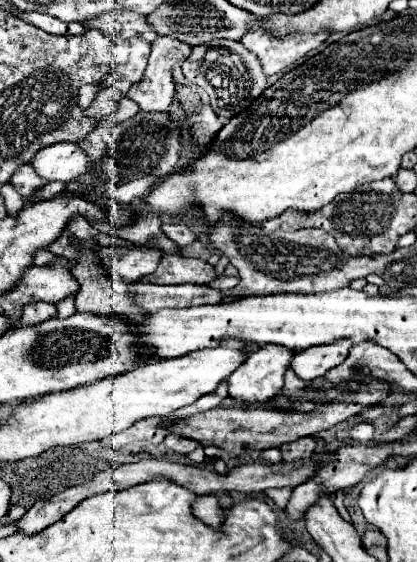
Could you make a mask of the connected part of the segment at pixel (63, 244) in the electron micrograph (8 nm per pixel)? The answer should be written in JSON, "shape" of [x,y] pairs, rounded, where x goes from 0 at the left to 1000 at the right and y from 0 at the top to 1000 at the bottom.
{"shape":[[[173,388],[168,402],[149,413],[149,423],[139,423],[134,431],[125,431],[115,438],[115,445],[134,456],[153,456],[158,463],[182,466],[177,480],[168,480],[182,495],[182,502],[192,505],[192,516],[182,523],[182,552],[197,555],[216,555],[216,559],[245,559],[245,562],[273,562],[283,559],[283,566],[293,569],[331,569],[331,544],[321,541],[321,527],[307,520],[307,512],[317,505],[307,502],[283,502],[273,495],[254,495],[254,480],[245,480],[245,466],[235,466],[235,441],[240,434],[230,431],[230,420],[240,413],[201,388]]]}

